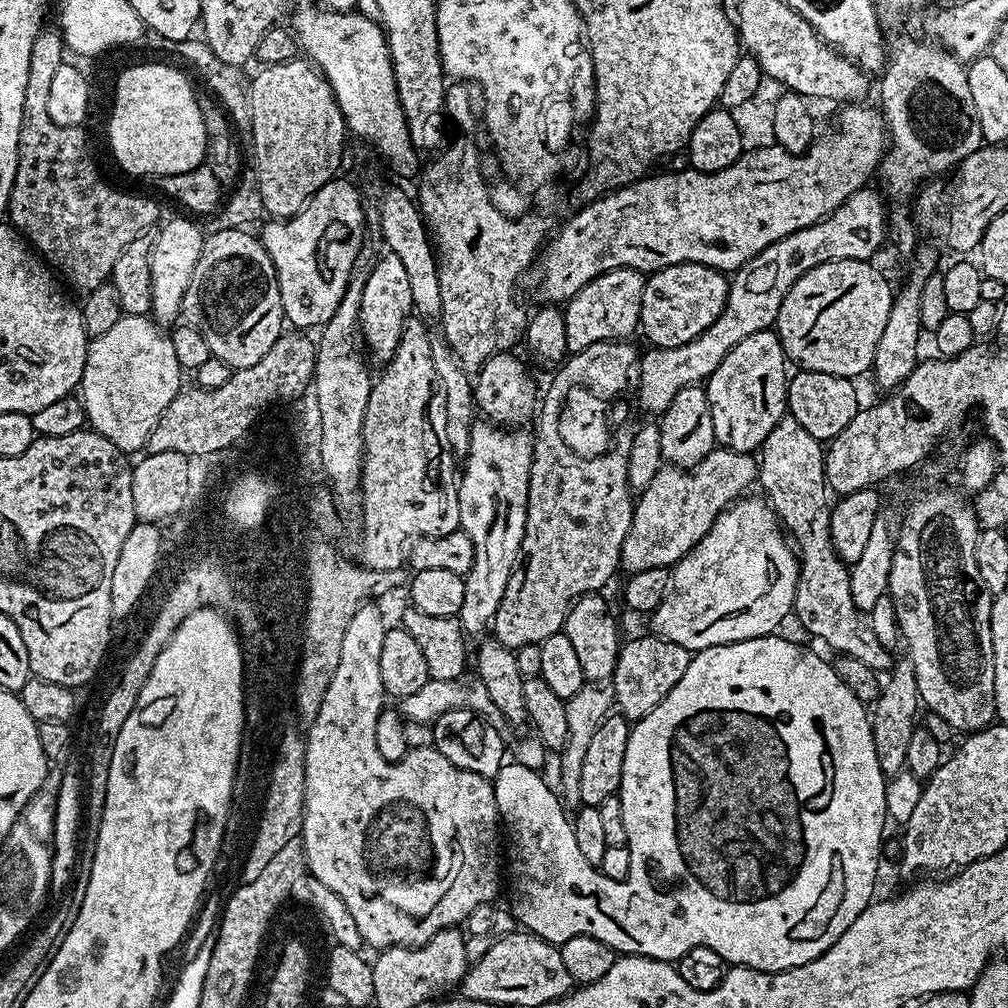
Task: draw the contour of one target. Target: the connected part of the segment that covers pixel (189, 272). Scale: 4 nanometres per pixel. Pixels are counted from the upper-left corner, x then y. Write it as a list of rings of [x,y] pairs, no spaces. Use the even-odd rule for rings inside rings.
[[[174,218],[168,223],[165,221],[159,232],[155,237],[155,243],[150,255],[152,294],[150,312],[157,325],[168,328],[179,321],[178,314],[182,306],[182,298],[187,297],[188,287],[192,283],[193,272],[204,249],[205,237],[198,224],[196,226],[184,218]]]

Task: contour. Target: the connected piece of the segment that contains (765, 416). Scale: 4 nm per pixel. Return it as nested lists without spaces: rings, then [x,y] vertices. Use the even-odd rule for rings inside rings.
[[[772,330],[750,334],[722,358],[721,364],[706,380],[712,415],[716,417],[717,445],[749,454],[763,449],[780,419],[786,415],[790,379],[787,366],[780,337]]]

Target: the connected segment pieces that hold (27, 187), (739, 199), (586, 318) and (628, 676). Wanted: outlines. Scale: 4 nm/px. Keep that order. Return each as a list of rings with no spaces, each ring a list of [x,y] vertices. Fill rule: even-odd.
[[[41,31],[40,37],[32,41],[16,177],[6,216],[11,227],[59,273],[62,280],[64,275],[63,283],[69,289],[77,288],[80,294],[87,294],[109,283],[115,263],[130,242],[144,233],[151,233],[162,217],[159,206],[150,197],[123,192],[100,177],[100,168],[92,157],[83,127],[58,126],[58,122],[50,118],[50,86],[54,74],[65,63],[66,45],[59,31],[48,31]]]
[[[852,102],[840,112],[840,117],[836,120],[836,129],[829,134],[825,140],[817,139],[810,149],[801,156],[795,156],[794,153],[788,153],[786,149],[779,146],[772,148],[760,148],[757,152],[752,150],[745,151],[736,163],[731,164],[726,170],[721,172],[698,172],[695,170],[687,170],[688,172],[668,172],[665,176],[645,175],[643,178],[623,185],[628,193],[640,196],[643,194],[644,199],[641,201],[644,209],[644,218],[648,220],[648,224],[656,223],[656,227],[663,226],[664,233],[662,235],[667,238],[669,245],[676,251],[681,252],[678,256],[679,261],[684,264],[707,264],[709,268],[719,268],[725,274],[732,274],[732,271],[743,269],[744,265],[752,262],[756,255],[766,250],[772,243],[778,242],[780,239],[786,238],[795,231],[810,227],[814,223],[820,222],[824,217],[831,215],[832,212],[838,210],[847,199],[850,199],[856,191],[863,189],[868,184],[867,180],[877,175],[878,169],[881,167],[881,161],[885,157],[886,145],[889,143],[889,133],[886,131],[885,118],[877,109],[876,112],[872,108],[867,108],[867,103]]]
[[[620,268],[606,272],[585,285],[563,309],[569,349],[578,353],[595,344],[624,342],[632,338],[628,336],[634,335],[640,328],[645,283],[645,273]]]
[[[655,634],[640,636],[623,645],[618,654],[616,669],[610,682],[615,691],[615,707],[619,715],[635,722],[654,711],[661,702],[678,686],[682,674],[686,674],[690,653],[674,642]]]

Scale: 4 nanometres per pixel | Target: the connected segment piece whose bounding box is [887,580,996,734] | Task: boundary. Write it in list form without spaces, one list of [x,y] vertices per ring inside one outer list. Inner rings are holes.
[[[889,580],[887,595],[896,607],[896,621],[903,643],[908,643],[907,655],[912,658],[917,672],[917,690],[923,707],[929,713],[941,715],[951,729],[960,734],[981,732],[996,720],[996,695],[994,680],[984,680],[976,692],[952,692],[952,684],[940,676],[940,664],[936,664],[936,636],[932,636],[932,604],[928,604],[928,592],[924,588],[896,588],[896,580]]]

